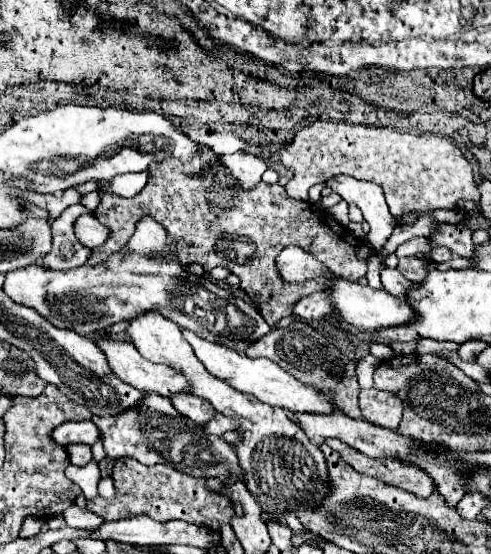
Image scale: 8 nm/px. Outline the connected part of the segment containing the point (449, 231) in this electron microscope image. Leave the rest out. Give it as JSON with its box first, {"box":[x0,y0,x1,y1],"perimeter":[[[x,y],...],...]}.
{"box":[431,223,475,259],"perimeter":[[[463,223],[459,225],[439,225],[439,231],[431,237],[431,245],[445,245],[453,253],[471,259],[475,255],[473,247],[472,231]]]}

